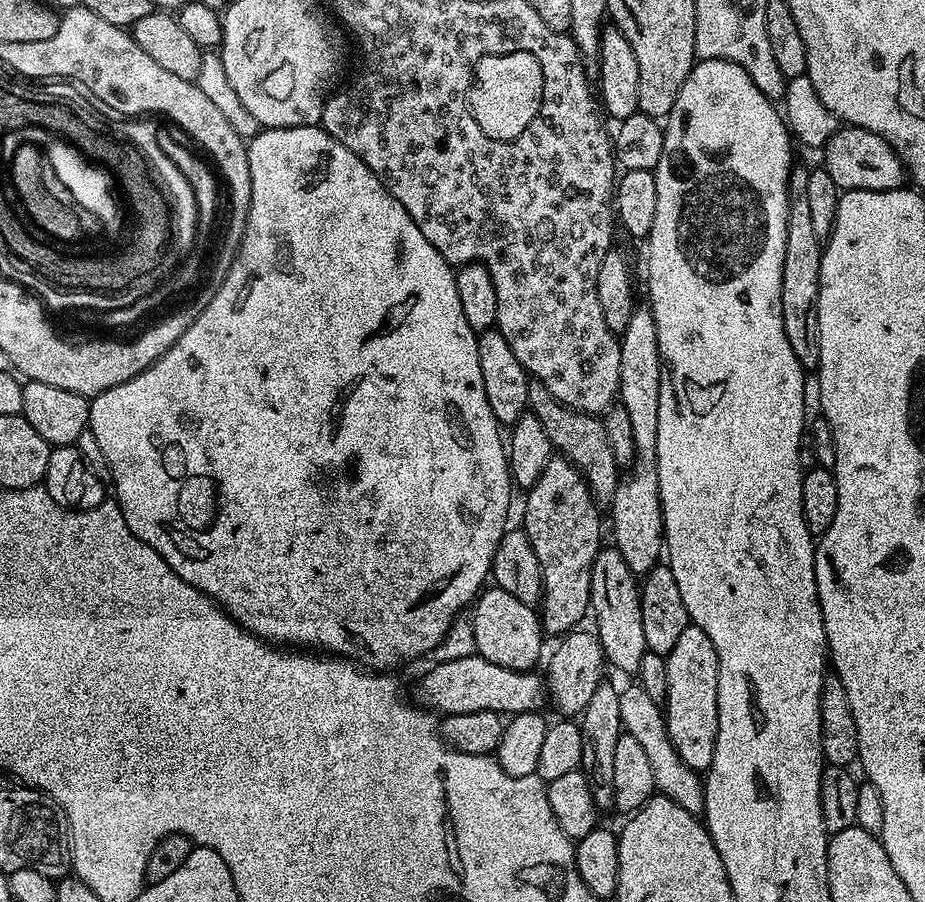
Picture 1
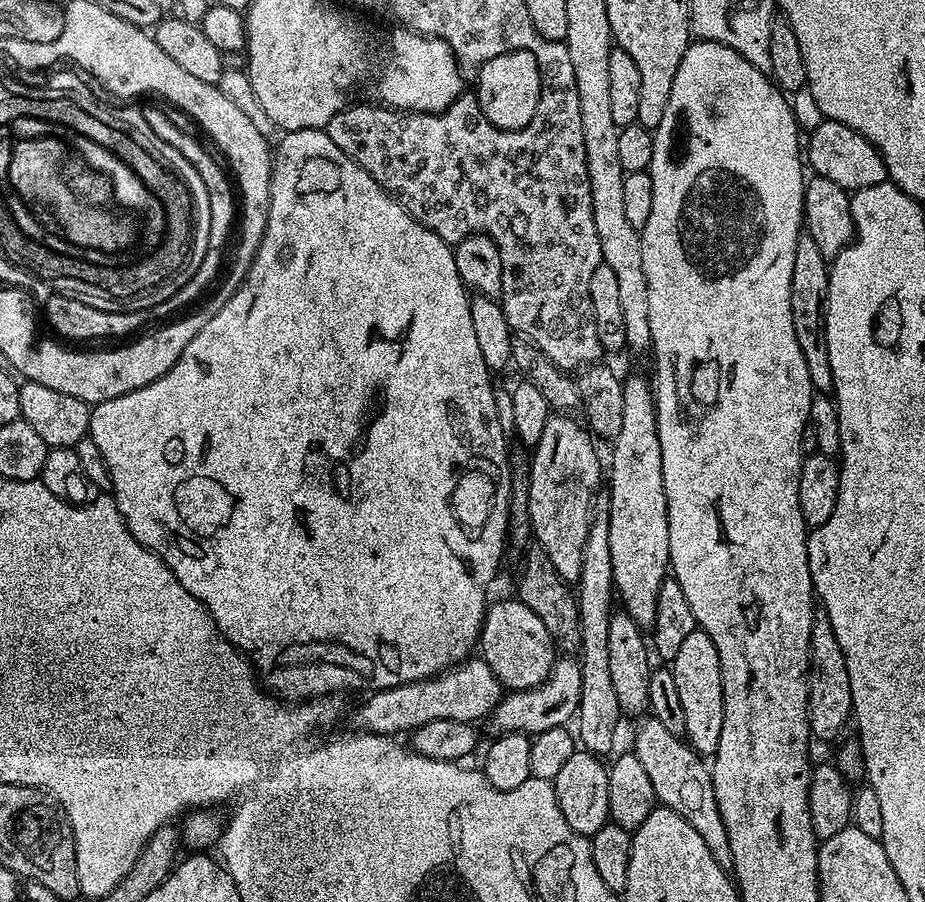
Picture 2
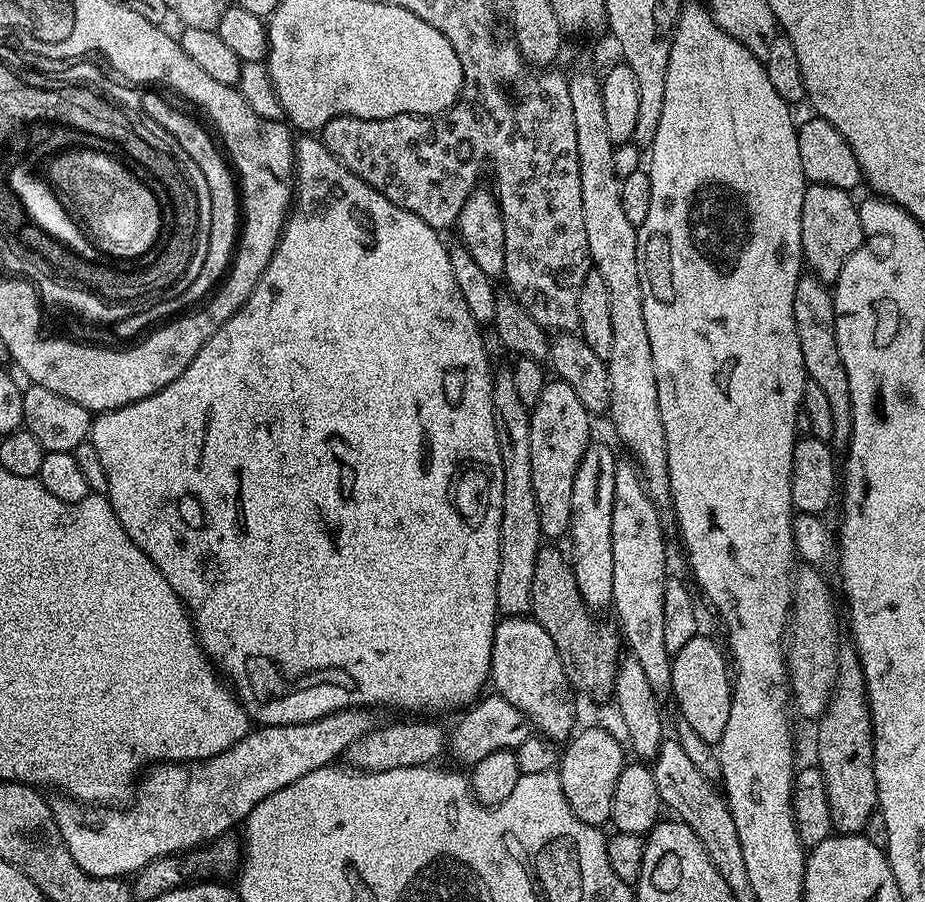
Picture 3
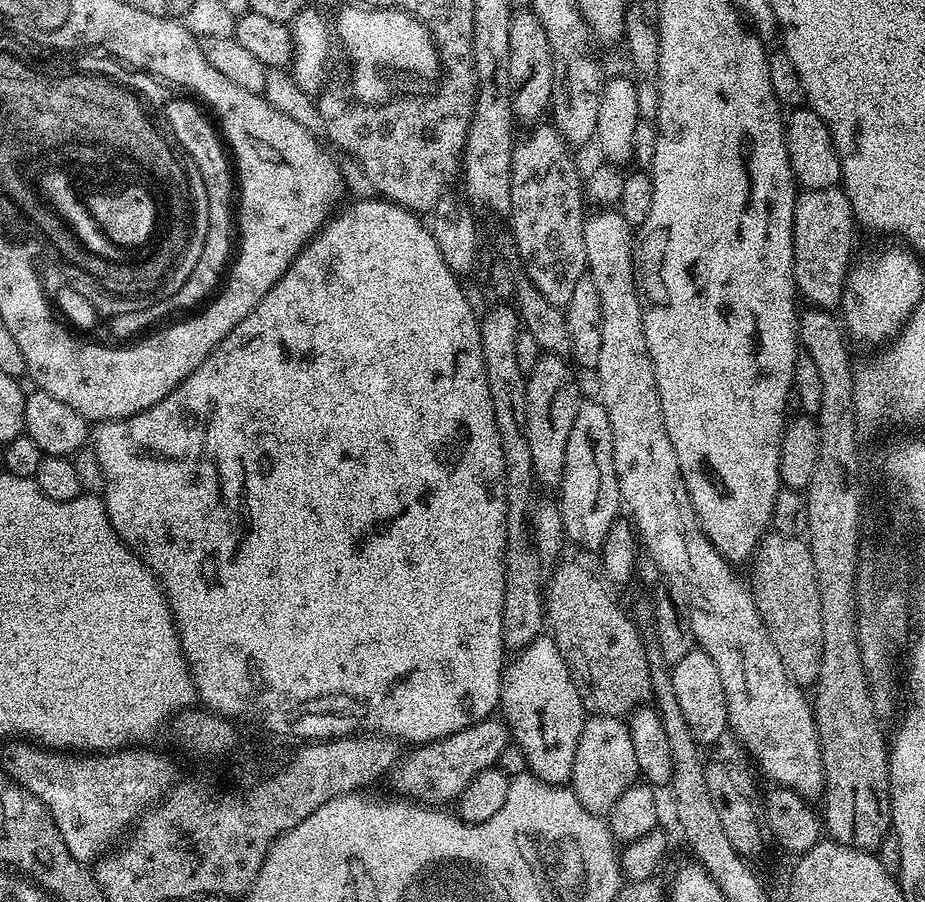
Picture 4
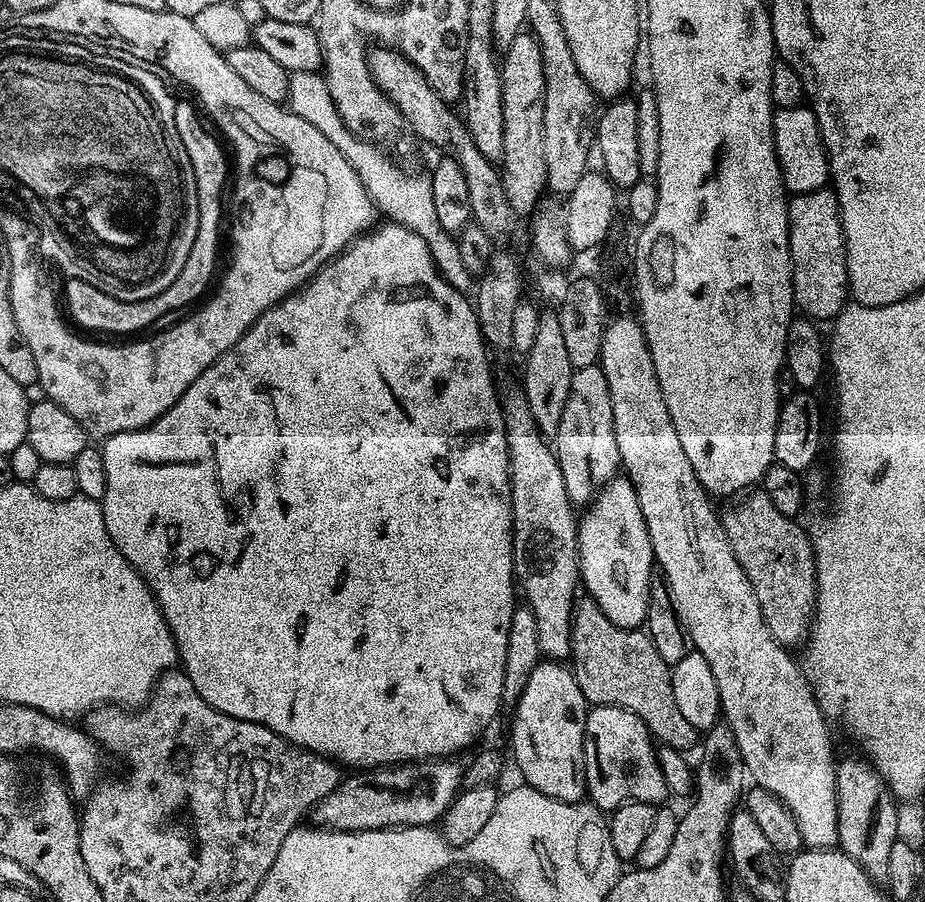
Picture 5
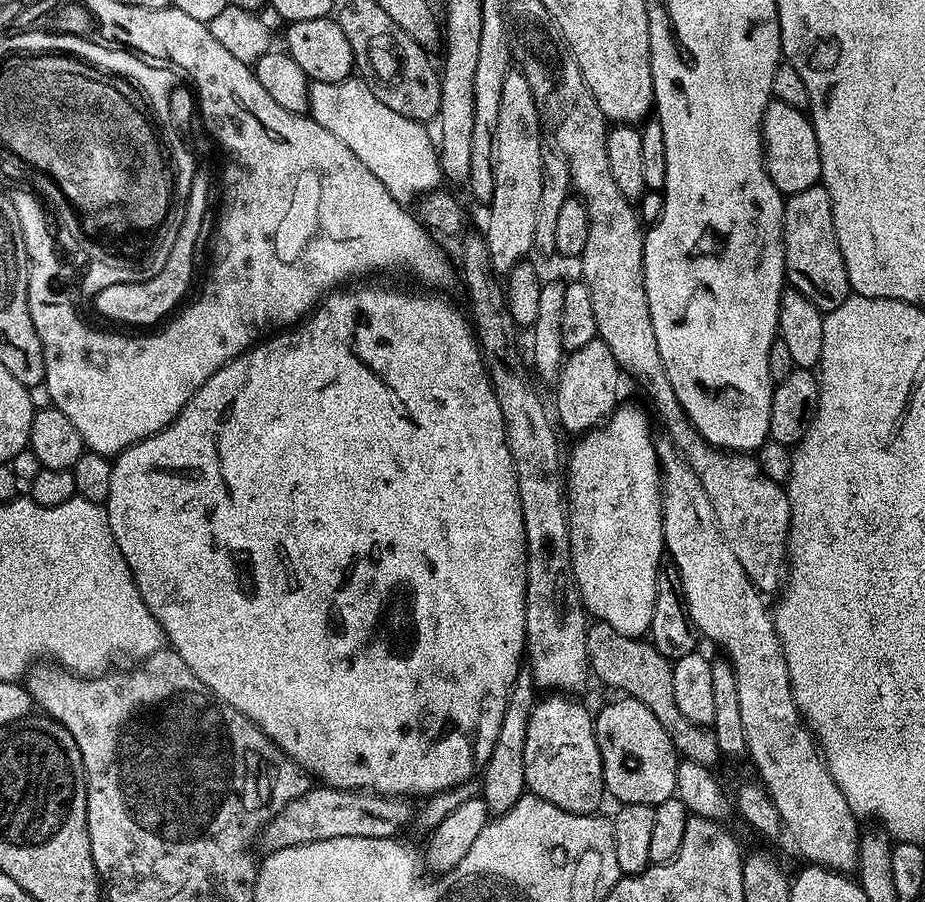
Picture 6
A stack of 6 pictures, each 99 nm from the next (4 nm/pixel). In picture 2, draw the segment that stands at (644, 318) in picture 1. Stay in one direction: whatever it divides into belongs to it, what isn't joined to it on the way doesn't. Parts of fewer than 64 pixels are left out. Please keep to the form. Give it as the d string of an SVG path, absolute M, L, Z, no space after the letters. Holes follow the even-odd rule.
M624 376L622 383L622 430L618 430L615 440L611 441L612 461L606 464L606 486L608 482L608 541L610 542L610 566L612 567L612 583L615 595L622 603L622 611L630 618L634 618L636 625L642 630L651 629L656 611L658 610L658 590L662 590L662 582L669 575L670 565L670 522L668 521L668 503L666 502L666 486L662 478L662 446L658 442L658 426L656 425L656 397L636 376Z

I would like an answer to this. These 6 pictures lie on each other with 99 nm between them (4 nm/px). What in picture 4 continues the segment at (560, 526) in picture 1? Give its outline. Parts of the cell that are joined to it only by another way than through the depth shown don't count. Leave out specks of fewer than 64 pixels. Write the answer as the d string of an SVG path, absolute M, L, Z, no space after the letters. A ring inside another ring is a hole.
M542 354L538 366L528 372L526 386L526 418L524 429L530 442L530 458L534 458L534 474L537 485L544 484L552 490L559 489L562 470L566 466L566 442L570 439L570 428L582 403L580 384L572 373L573 365L562 356Z

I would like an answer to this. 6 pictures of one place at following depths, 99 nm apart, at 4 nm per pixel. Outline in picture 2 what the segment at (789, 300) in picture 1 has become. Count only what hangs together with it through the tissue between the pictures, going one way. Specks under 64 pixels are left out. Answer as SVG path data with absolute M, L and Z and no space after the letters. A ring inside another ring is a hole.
M801 234L798 238L798 246L794 250L794 278L790 278L790 314L794 314L794 338L798 338L798 346L802 349L802 354L806 358L806 370L810 370L810 382L813 389L820 394L831 393L832 390L832 371L830 370L830 350L826 346L826 298L828 297L828 270L830 264L824 257L822 252L818 250L818 246L814 243L814 238L810 238L807 234Z

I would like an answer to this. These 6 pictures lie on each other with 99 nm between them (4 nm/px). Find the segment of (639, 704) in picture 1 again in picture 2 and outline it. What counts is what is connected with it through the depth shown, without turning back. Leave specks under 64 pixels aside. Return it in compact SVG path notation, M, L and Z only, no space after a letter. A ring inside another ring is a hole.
M648 714L640 722L632 736L630 748L635 752L638 762L642 762L642 767L654 785L657 801L663 807L682 814L682 818L686 818L686 822L694 826L694 831L701 836L702 842L710 846L714 862L718 862L718 866L726 870L731 869L730 838L726 835L722 814L718 814L718 798L714 798L714 782L705 757L696 753L692 745L681 737L670 734L670 730L665 730L662 722L658 722L658 718Z

